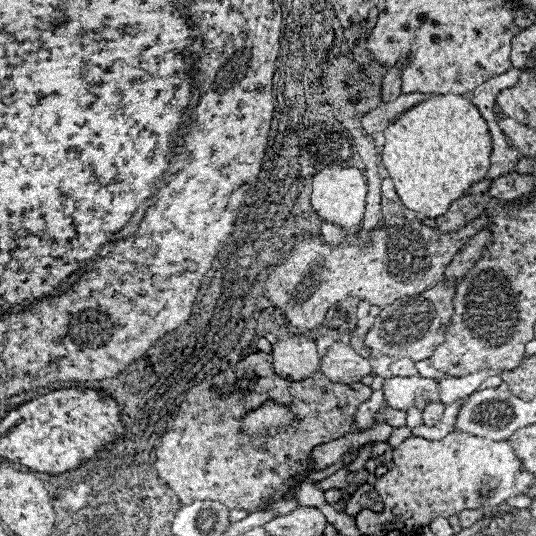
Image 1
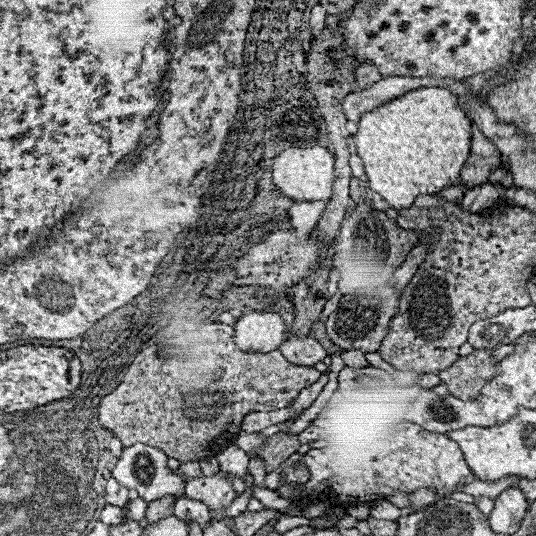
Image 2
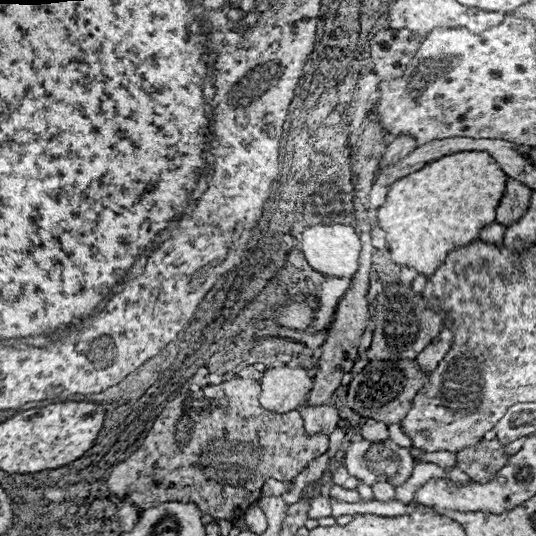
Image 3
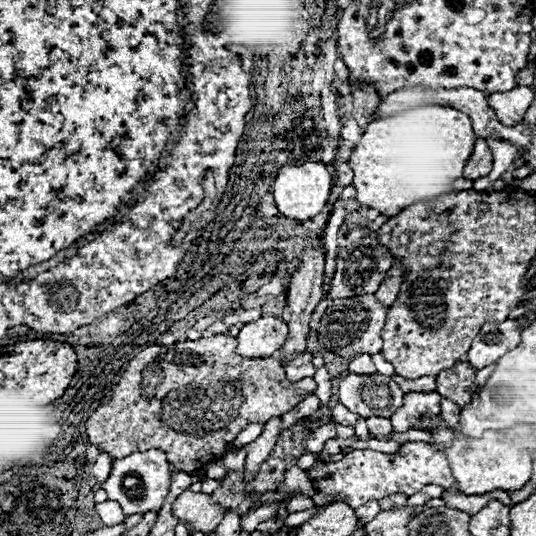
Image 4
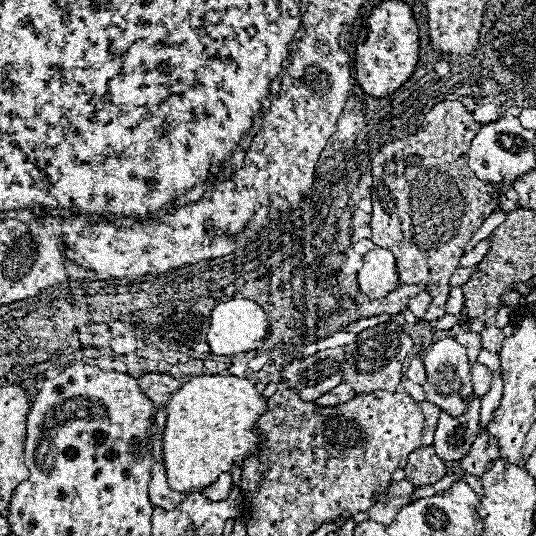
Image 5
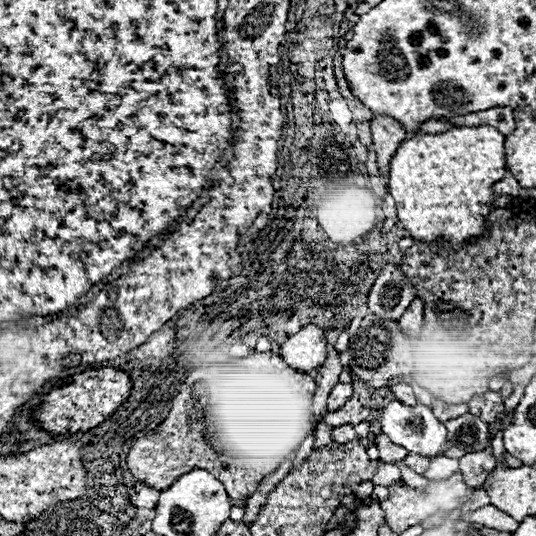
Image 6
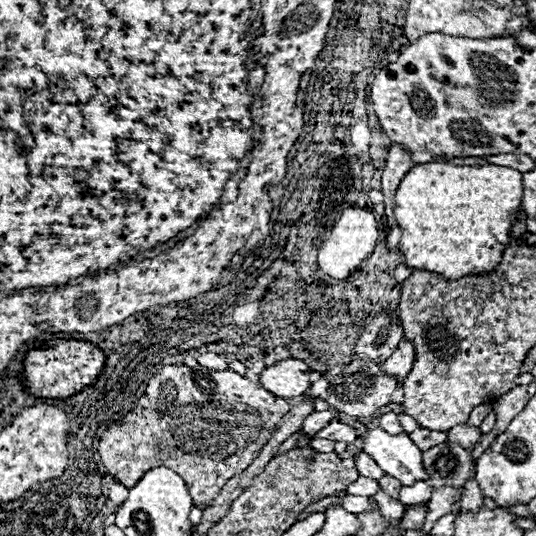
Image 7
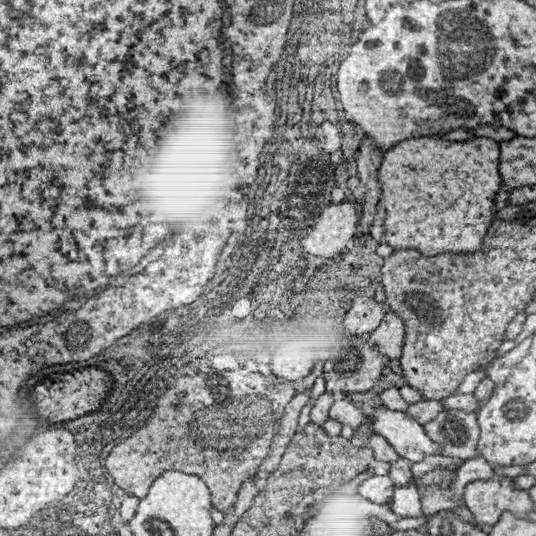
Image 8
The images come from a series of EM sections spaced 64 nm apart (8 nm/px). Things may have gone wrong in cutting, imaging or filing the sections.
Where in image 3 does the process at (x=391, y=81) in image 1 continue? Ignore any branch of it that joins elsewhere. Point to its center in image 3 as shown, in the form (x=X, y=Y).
(x=401, y=147)

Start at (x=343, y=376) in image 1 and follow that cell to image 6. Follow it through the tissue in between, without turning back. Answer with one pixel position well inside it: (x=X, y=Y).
(x=340, y=395)

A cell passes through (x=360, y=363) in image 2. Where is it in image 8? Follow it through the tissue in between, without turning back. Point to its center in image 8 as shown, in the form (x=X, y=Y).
(x=394, y=401)

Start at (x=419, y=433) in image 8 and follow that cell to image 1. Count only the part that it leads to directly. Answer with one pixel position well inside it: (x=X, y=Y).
(x=404, y=393)

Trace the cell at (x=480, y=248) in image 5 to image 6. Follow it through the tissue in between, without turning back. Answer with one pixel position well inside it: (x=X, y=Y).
(x=305, y=450)

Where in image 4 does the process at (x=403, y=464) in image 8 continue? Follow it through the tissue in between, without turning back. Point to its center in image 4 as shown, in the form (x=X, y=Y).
(x=379, y=428)

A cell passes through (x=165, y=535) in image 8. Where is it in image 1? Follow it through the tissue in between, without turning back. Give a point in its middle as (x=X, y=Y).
(x=200, y=522)

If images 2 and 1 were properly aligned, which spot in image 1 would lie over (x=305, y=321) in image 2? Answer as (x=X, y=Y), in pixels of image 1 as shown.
(x=342, y=341)

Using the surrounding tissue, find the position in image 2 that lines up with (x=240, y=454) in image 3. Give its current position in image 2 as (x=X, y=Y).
(x=216, y=396)

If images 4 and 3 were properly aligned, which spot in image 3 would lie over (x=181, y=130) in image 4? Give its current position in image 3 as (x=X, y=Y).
(x=213, y=186)

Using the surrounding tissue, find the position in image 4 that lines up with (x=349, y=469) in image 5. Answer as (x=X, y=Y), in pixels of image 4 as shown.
(x=462, y=306)

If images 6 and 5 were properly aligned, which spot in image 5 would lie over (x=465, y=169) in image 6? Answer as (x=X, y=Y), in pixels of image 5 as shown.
(x=206, y=454)

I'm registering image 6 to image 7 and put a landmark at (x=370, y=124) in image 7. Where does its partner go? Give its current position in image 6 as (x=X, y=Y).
(x=349, y=108)

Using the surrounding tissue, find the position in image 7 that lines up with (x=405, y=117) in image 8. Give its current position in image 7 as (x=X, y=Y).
(x=434, y=141)

